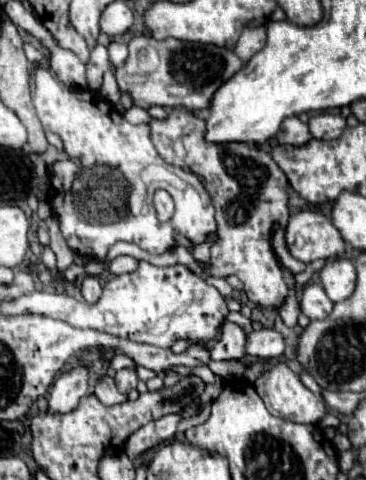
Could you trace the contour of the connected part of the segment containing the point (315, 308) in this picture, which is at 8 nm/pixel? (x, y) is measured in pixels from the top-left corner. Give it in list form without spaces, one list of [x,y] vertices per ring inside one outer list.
[[[308,285],[304,291],[302,291],[302,297],[300,297],[300,309],[302,313],[314,321],[314,319],[326,319],[328,313],[332,311],[332,301],[328,299],[326,291],[322,289],[322,285]]]

